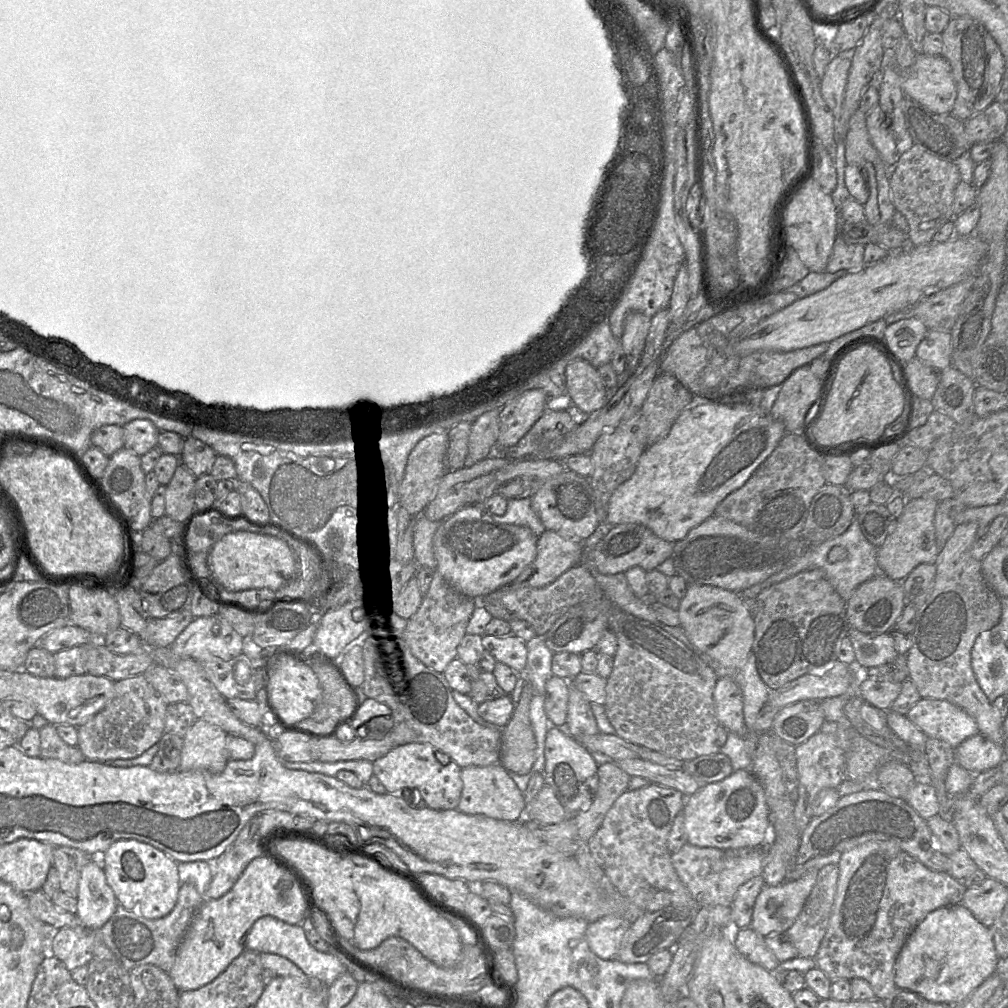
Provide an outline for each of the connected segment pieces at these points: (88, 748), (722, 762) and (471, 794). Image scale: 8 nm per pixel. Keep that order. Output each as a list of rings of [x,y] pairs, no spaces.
[[[143,674],[114,681],[114,698],[104,709],[77,727],[78,743],[87,760],[135,758],[162,738],[168,703]]]
[[[721,753],[684,761],[682,770],[693,777],[700,786],[720,782],[733,772],[730,759]]]
[[[503,765],[468,766],[461,770],[462,794],[457,809],[468,815],[481,814],[503,821],[521,821],[525,815],[524,795]]]

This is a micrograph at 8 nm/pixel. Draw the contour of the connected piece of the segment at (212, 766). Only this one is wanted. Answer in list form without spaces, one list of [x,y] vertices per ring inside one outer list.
[[[196,720],[184,736],[178,770],[203,769],[214,774],[221,773],[229,761],[227,735],[217,725]]]

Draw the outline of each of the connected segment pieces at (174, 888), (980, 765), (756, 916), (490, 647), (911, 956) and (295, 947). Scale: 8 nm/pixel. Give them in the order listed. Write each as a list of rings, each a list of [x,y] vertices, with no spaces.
[[[121,839],[104,852],[104,873],[119,905],[146,919],[160,919],[176,905],[181,882],[177,862],[150,844]]]
[[[981,733],[954,748],[955,763],[972,774],[998,767],[1004,758],[1004,746],[992,742]]]
[[[819,870],[807,871],[801,878],[777,886],[764,886],[756,898],[750,928],[764,937],[782,935],[794,924],[809,897]]]
[[[484,634],[482,644],[497,662],[506,664],[517,673],[526,668],[529,648],[518,637],[512,634],[503,637]]]
[[[963,905],[942,907],[926,915],[909,935],[894,965],[896,987],[915,993],[934,1003],[955,1003],[966,998],[985,979],[995,973],[998,956],[989,928],[978,922]]]
[[[263,916],[253,923],[246,938],[246,949],[284,957],[294,963],[307,976],[320,980],[327,987],[346,972],[335,955],[318,952],[308,943],[300,925],[290,925],[272,916]]]

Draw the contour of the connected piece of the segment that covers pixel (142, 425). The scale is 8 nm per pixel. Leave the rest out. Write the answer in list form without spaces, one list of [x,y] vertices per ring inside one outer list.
[[[133,420],[123,426],[124,448],[142,456],[157,447],[159,430],[148,420]]]

